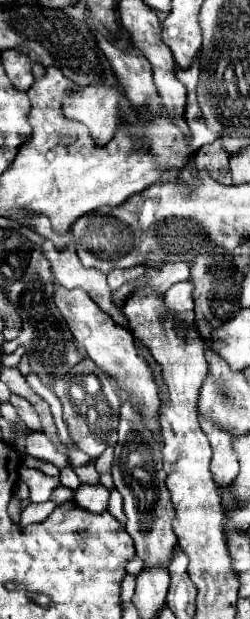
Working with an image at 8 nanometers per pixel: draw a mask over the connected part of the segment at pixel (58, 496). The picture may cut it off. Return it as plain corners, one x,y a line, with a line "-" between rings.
63,485
55,487
55,489
53,489
53,495
51,495
51,499
53,499
57,505
61,505
61,503
65,503
65,501
71,501
71,497
73,497
73,489
67,489
67,487
63,487

